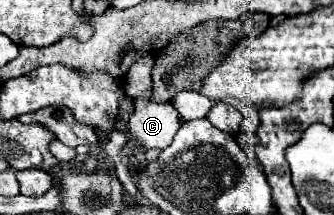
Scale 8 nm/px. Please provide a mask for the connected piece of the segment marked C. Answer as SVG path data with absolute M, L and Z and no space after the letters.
M135 98L135 112L131 114L129 142L121 148L121 154L131 154L137 148L143 152L151 148L165 148L179 130L179 114L171 104L155 104L149 98Z

